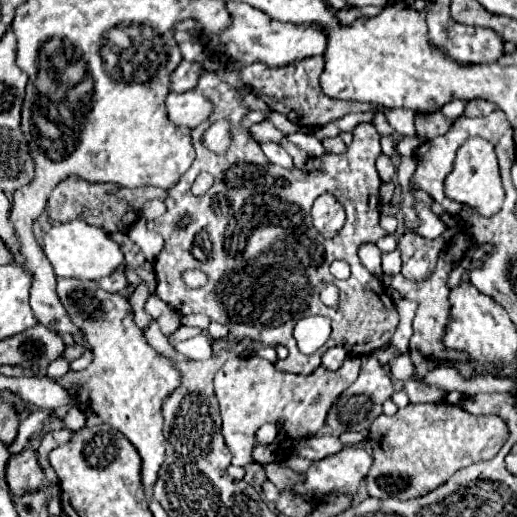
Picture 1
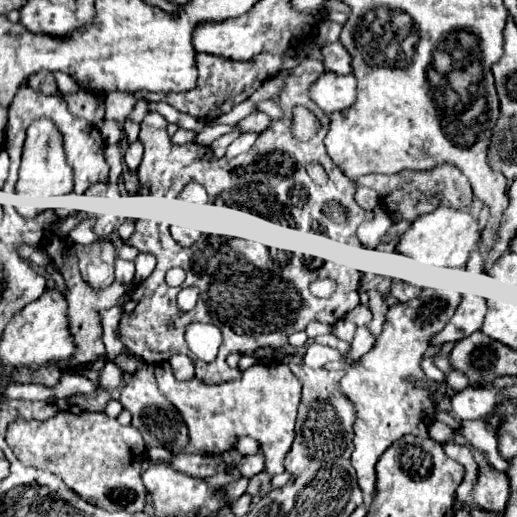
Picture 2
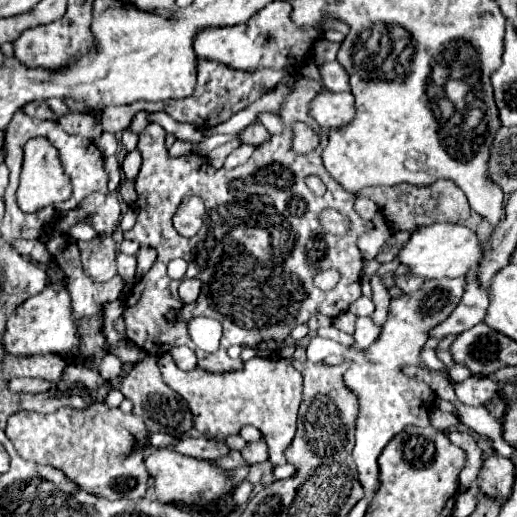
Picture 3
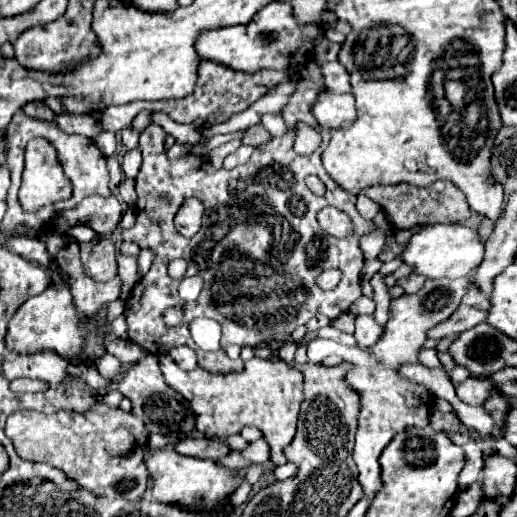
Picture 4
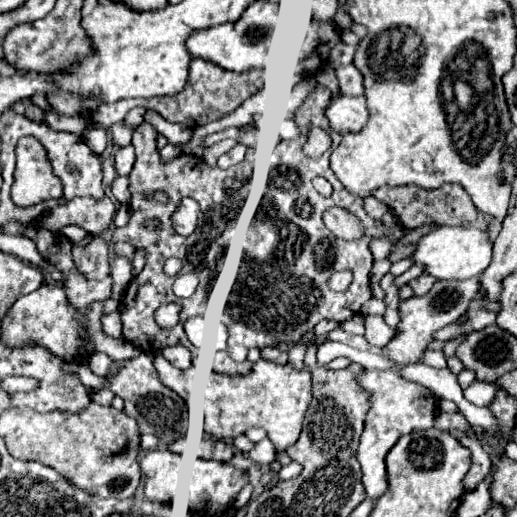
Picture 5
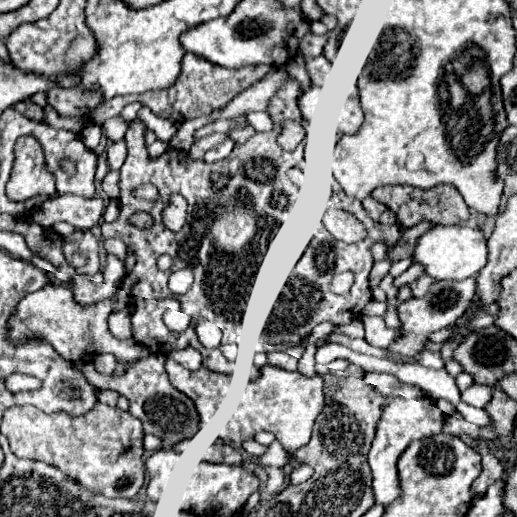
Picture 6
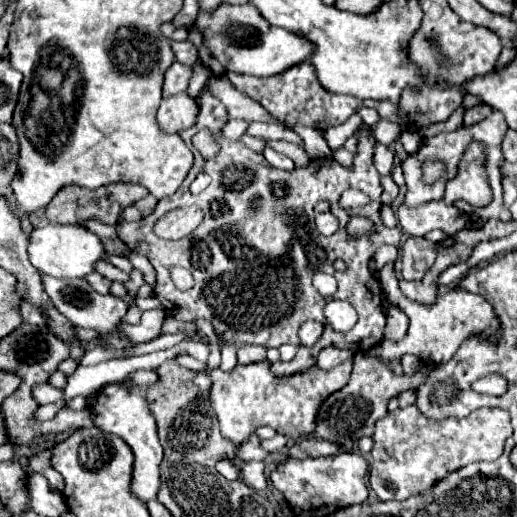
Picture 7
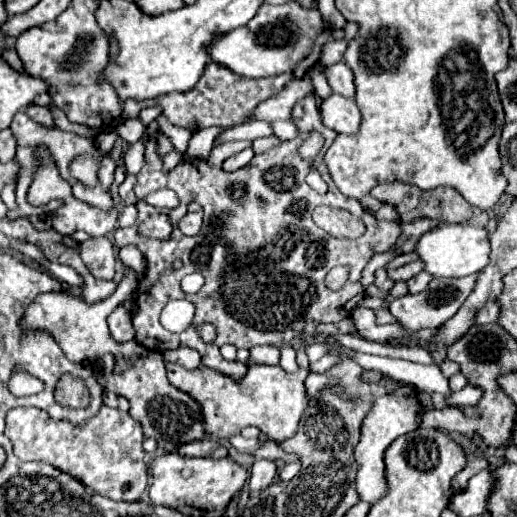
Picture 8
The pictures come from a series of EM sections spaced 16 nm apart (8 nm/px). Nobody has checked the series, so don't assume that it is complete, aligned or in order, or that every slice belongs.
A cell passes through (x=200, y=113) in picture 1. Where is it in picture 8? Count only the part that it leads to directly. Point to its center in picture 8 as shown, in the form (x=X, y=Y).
(x=341, y=115)

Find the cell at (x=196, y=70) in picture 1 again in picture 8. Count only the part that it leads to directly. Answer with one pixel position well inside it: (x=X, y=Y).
(x=340, y=77)

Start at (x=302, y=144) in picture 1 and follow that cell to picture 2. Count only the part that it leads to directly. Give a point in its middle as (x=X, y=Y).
(x=212, y=132)

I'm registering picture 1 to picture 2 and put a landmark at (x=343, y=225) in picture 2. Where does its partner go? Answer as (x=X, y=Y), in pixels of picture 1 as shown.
(x=175, y=234)

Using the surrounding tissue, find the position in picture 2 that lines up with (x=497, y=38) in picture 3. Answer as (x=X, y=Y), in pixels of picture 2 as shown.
(x=499, y=29)

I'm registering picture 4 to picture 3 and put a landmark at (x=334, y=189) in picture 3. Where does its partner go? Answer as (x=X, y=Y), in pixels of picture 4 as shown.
(x=334, y=189)

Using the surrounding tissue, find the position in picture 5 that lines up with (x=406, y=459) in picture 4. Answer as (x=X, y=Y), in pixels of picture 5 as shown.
(x=411, y=460)

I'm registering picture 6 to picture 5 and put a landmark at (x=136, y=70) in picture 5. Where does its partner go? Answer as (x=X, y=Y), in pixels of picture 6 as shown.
(x=132, y=67)

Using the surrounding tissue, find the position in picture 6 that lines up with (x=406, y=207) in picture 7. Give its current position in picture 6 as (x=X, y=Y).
(x=93, y=201)

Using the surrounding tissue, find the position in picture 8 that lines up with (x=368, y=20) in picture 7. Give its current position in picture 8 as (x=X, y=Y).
(x=148, y=20)

